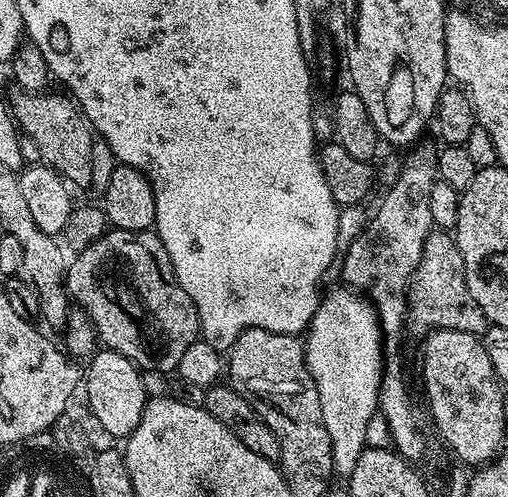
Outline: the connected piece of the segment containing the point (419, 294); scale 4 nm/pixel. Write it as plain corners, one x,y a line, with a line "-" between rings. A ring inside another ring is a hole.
432,230
424,238
421,262
417,262
417,270
410,273
409,287
406,291
409,305
406,319
410,327
412,324
420,334
433,332
436,328
440,328
441,330
461,330
465,334
482,337
489,325
481,306
477,306
477,302
473,302
473,294
469,294
469,286
465,282
465,262
461,262
461,250
456,246
454,235
450,231
439,231

